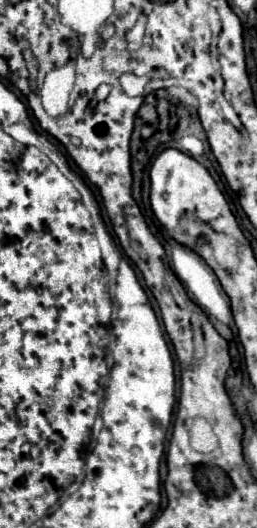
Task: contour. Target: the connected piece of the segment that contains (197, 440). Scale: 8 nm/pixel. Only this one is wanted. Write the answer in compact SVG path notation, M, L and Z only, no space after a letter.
M195 418L189 426L189 444L195 452L211 454L217 450L217 434L215 426L211 426L205 418Z

